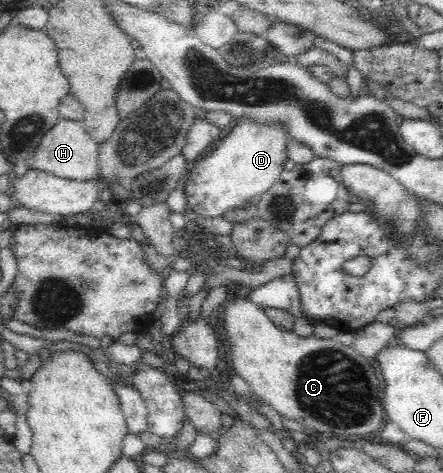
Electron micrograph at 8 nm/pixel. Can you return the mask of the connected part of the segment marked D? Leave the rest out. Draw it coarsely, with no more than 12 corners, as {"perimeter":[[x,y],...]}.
{"perimeter":[[239,119],[192,164],[203,219],[251,208],[283,172],[286,130]]}

